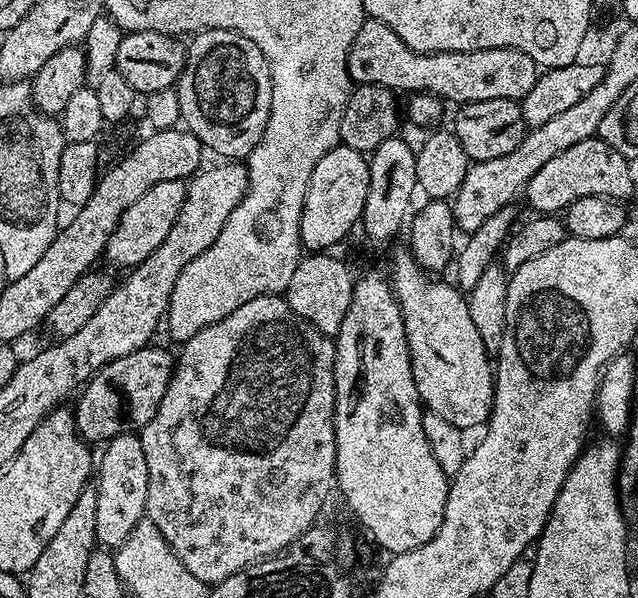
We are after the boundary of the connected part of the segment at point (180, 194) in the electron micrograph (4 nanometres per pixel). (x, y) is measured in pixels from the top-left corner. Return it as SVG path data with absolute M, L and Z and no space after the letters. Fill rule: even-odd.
M182 180L159 181L159 185L151 185L135 205L123 212L119 223L111 233L104 249L104 258L109 258L117 267L132 269L140 265L144 259L151 257L159 245L163 245L163 237L167 237L171 225L175 225L175 217L179 217L179 209L185 200L185 183Z

